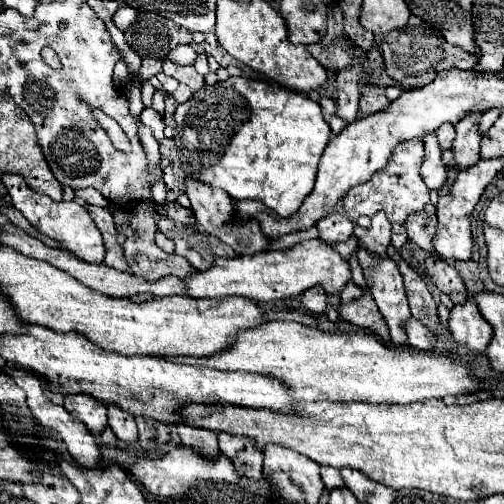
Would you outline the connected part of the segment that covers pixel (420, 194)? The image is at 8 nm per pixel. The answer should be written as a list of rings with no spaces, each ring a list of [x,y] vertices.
[[[423,139],[401,141],[393,149],[393,153],[389,157],[389,165],[385,169],[377,171],[367,183],[355,185],[347,191],[347,195],[343,199],[343,209],[345,209],[347,217],[351,221],[357,221],[357,217],[361,217],[361,215],[373,217],[375,213],[383,211],[391,223],[405,223],[411,213],[423,211],[425,205],[429,203],[429,191],[425,189],[425,183],[419,177],[421,161],[423,161]]]

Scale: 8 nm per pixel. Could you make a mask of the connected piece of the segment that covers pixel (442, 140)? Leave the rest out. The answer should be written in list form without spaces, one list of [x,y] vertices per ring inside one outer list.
[[[441,125],[437,129],[437,141],[439,141],[439,147],[445,151],[445,149],[451,149],[451,143],[455,139],[455,127],[453,125]]]

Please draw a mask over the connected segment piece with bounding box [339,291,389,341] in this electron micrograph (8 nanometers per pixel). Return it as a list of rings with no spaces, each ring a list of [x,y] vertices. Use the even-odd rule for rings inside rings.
[[[365,291],[363,297],[359,299],[353,299],[351,303],[343,303],[339,307],[339,315],[351,323],[351,325],[357,325],[361,329],[367,329],[375,335],[379,335],[383,341],[389,341],[389,329],[373,301],[373,297],[369,295],[369,291]]]

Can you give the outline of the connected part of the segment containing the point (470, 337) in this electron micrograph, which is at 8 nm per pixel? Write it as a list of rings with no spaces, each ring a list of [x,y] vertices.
[[[467,301],[467,303],[455,305],[451,309],[449,329],[451,329],[451,335],[455,337],[455,341],[465,345],[469,349],[469,353],[485,353],[485,349],[493,337],[493,329],[479,313],[475,301]]]

